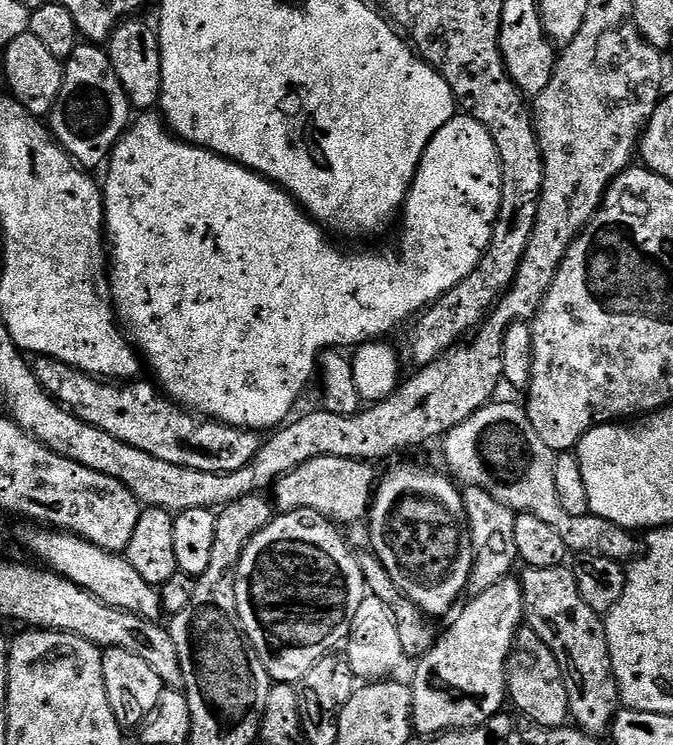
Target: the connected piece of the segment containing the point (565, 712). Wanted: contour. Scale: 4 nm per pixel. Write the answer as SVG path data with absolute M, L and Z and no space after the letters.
M527 626L521 627L519 634L516 635L516 641L508 659L508 695L511 707L513 704L525 716L525 721L541 724L547 728L563 728L569 723L570 698L566 694L562 666L558 666L558 658L554 658L550 646L546 646L546 642L542 642L542 638L538 638L538 634L534 634L534 630Z

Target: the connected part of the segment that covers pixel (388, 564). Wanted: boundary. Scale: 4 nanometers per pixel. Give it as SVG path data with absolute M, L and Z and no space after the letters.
M412 464L394 469L385 480L383 477L379 481L366 517L373 555L386 568L402 594L432 618L444 616L448 611L451 613L457 607L456 599L463 594L464 588L466 592L469 587L473 565L472 537L466 523L461 489L443 471L440 472L415 468Z

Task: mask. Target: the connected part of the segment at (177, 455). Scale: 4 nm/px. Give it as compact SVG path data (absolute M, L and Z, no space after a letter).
M49 356L35 357L30 367L46 395L74 414L74 418L98 430L106 430L106 434L118 438L118 442L134 446L134 450L142 450L154 458L162 458L162 462L202 470L206 474L230 474L242 470L260 449L262 436L259 431L201 418L165 395L155 383L147 384L144 378L135 382L109 382L88 376Z

